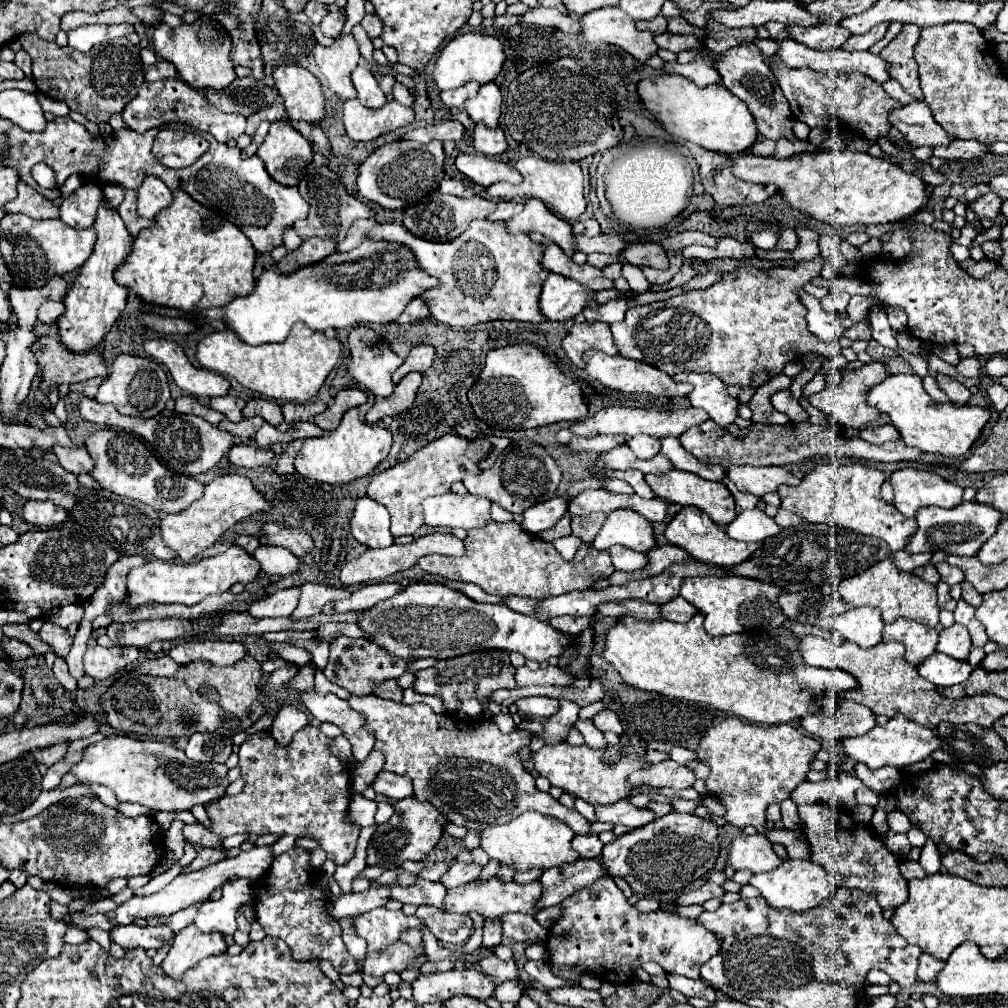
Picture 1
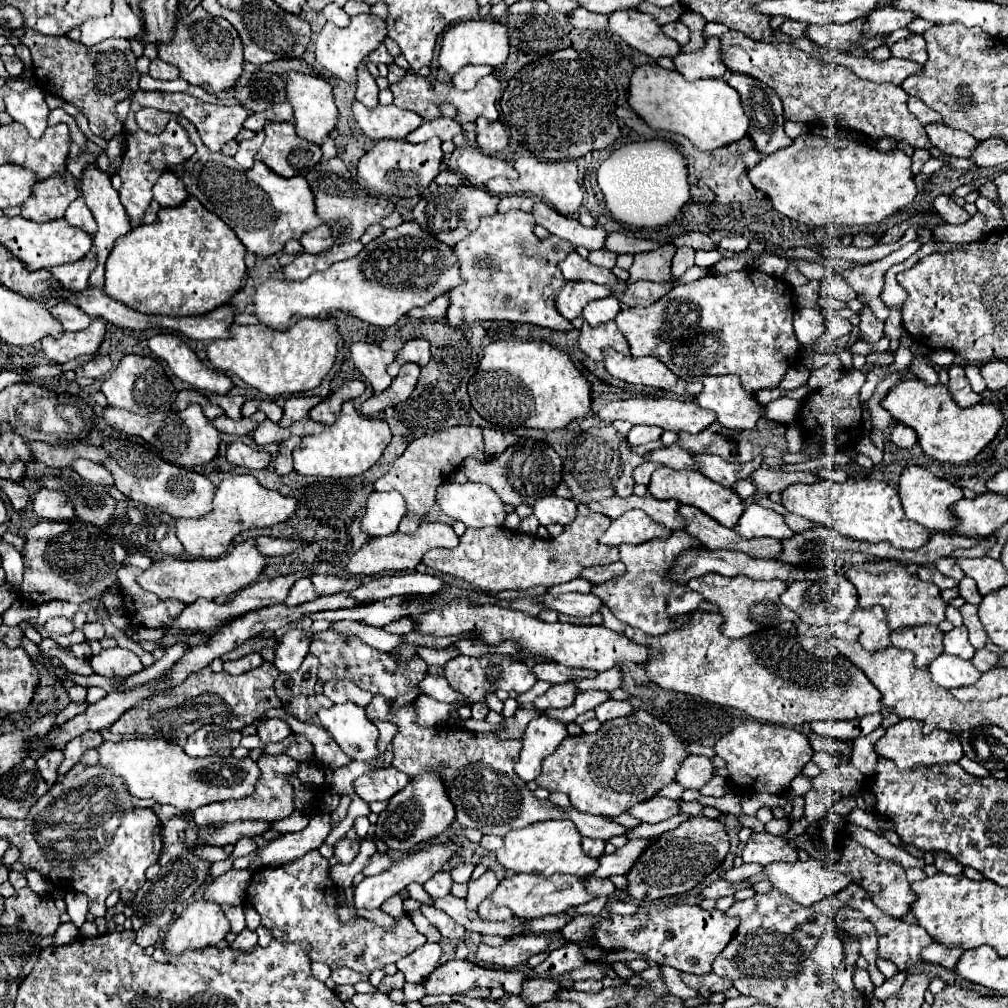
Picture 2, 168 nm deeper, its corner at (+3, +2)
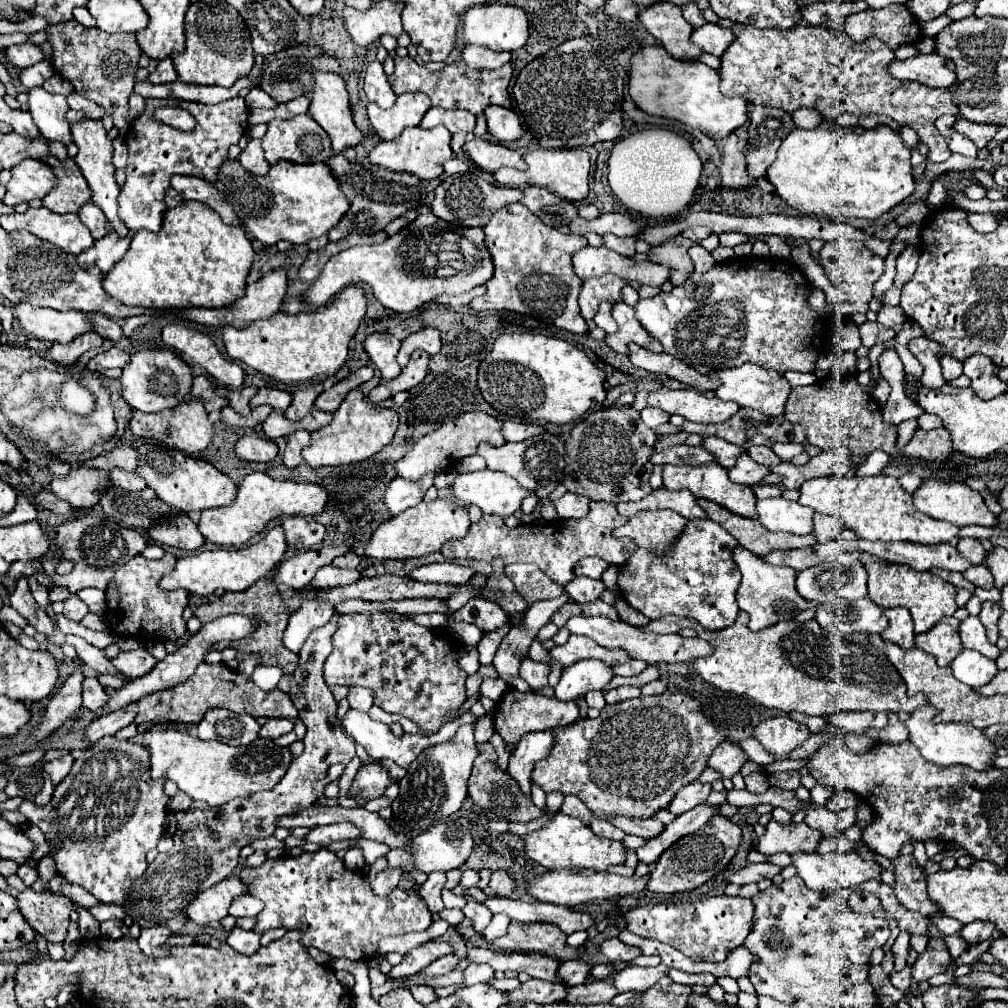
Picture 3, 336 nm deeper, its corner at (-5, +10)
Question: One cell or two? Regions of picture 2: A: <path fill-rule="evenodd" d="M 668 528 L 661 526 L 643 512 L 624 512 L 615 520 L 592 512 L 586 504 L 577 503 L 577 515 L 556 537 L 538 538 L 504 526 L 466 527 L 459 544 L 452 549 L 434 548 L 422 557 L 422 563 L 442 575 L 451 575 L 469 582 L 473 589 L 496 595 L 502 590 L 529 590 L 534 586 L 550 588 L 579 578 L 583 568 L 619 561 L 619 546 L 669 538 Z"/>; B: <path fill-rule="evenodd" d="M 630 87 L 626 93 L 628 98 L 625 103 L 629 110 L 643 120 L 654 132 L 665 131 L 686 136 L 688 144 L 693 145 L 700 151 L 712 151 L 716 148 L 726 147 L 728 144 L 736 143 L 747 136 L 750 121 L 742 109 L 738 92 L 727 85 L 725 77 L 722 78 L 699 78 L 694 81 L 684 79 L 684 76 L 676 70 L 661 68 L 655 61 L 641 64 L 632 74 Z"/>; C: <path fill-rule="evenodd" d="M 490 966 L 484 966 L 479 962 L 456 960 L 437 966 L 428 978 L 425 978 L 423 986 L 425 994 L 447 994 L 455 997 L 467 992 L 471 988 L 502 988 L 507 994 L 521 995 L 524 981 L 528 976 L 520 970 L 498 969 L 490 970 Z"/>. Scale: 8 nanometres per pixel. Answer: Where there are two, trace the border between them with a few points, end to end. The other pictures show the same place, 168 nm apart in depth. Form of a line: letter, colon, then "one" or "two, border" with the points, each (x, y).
A: two, border (611, 520), (598, 539), (602, 543), (618, 546)
B: one
C: one

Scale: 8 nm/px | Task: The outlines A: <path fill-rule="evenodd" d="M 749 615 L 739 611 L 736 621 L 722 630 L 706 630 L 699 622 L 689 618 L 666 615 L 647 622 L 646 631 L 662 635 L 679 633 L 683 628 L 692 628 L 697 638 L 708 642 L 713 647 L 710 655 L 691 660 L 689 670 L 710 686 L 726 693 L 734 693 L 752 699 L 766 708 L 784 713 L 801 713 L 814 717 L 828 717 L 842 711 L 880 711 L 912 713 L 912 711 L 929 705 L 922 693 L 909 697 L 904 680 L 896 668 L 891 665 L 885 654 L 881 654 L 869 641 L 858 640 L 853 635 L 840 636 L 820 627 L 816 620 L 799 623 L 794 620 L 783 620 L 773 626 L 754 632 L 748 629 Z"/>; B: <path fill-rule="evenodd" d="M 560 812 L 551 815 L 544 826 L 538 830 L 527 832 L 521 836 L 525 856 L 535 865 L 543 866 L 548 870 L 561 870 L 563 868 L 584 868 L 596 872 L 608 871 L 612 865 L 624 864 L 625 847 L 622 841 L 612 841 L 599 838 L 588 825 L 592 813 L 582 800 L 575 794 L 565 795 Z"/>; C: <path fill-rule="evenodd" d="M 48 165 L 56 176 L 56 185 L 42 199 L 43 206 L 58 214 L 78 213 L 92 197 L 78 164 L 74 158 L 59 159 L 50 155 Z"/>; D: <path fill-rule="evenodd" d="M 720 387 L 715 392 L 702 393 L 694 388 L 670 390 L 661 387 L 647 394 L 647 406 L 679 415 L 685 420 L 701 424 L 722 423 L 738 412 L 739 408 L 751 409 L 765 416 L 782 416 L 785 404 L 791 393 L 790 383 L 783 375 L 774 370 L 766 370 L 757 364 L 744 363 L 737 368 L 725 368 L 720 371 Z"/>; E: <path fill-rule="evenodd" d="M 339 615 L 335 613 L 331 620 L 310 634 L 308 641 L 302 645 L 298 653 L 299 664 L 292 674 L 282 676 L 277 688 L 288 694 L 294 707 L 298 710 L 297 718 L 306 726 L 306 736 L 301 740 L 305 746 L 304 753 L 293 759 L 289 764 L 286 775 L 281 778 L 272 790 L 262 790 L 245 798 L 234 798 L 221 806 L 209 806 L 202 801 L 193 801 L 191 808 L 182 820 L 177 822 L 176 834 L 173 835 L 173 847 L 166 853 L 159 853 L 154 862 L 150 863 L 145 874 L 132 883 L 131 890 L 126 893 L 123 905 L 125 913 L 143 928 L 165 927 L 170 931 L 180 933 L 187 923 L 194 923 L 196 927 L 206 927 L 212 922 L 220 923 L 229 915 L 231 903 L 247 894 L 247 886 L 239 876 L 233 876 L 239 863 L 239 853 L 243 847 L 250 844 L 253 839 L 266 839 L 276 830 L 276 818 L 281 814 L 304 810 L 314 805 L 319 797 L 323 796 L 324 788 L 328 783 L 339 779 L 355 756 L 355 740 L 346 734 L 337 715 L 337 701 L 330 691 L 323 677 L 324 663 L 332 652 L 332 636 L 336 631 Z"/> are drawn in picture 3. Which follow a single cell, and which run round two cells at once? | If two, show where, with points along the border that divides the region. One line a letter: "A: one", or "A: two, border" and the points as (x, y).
A: one
B: two, border (561, 812), (579, 817), (587, 824)
C: one
D: two, border (713, 393), (721, 399), (733, 401), (739, 407)
E: two, border (231, 876), (204, 888), (191, 901), (186, 908), (186, 918), (189, 921)

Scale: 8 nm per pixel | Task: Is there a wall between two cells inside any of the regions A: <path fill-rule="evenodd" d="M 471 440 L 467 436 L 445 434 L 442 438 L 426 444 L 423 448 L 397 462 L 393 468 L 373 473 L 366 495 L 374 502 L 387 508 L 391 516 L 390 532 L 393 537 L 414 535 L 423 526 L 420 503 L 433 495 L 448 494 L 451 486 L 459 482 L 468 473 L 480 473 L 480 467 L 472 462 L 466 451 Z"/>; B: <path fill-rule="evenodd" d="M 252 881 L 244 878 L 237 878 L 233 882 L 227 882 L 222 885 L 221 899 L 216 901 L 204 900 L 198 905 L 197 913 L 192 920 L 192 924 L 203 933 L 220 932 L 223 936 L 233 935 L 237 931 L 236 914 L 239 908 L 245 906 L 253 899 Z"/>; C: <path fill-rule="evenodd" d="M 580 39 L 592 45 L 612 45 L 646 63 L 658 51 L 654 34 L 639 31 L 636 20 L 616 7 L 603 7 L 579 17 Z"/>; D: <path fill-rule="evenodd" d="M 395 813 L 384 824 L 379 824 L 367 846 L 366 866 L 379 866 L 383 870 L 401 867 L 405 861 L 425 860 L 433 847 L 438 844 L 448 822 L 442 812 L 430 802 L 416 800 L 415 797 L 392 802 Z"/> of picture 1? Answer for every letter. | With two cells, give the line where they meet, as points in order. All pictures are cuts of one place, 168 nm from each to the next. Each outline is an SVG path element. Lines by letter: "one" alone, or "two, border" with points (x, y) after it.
A: one
B: one
C: one
D: one

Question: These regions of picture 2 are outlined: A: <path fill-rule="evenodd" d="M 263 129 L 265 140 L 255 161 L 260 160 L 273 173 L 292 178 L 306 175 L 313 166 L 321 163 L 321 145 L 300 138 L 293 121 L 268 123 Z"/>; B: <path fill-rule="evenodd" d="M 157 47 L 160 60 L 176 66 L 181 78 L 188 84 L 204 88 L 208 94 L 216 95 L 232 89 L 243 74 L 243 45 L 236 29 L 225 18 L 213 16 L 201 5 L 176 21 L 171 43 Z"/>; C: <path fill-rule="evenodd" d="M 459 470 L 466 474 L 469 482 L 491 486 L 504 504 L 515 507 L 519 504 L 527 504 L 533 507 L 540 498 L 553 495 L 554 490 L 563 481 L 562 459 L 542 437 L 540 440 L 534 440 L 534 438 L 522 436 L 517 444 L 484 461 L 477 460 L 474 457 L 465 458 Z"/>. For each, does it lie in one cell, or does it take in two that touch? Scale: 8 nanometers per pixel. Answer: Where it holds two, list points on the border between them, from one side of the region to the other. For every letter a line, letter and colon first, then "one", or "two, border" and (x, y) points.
A: one
B: one
C: one

